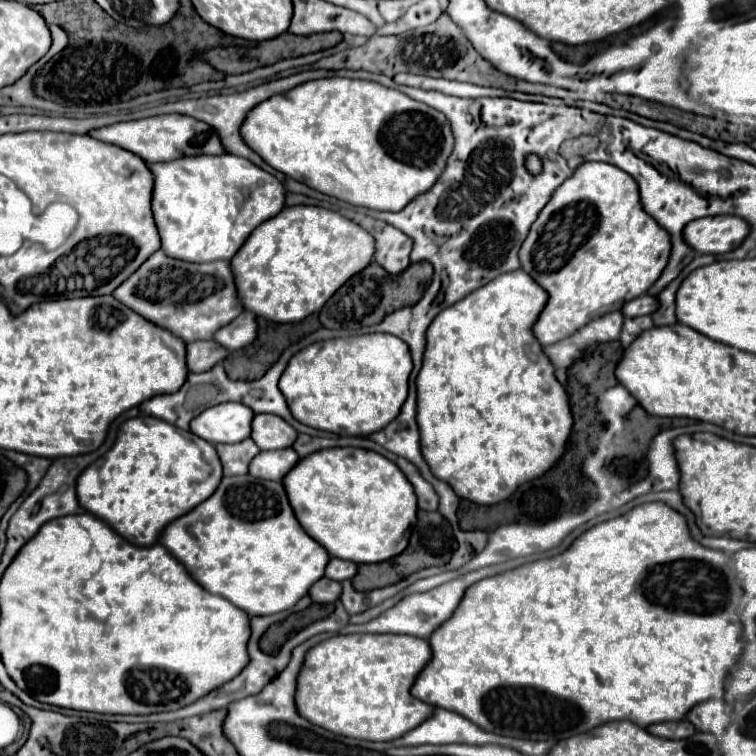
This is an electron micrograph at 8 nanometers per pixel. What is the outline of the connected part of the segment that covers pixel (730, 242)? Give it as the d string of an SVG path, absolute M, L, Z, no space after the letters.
M737 215L695 219L685 227L685 241L697 253L721 255L739 247L749 235L749 223Z

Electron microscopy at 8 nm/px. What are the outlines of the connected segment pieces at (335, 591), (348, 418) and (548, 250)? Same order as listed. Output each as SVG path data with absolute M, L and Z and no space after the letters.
M321 579L321 581L317 581L317 585L313 585L309 595L311 595L311 599L315 603L333 603L333 601L337 601L341 597L341 583Z
M385 333L313 343L291 357L279 389L297 421L313 429L365 437L381 431L401 411L413 369L405 341Z
M609 163L579 165L577 171L551 195L551 201L539 213L519 251L523 271L549 293L549 301L533 329L535 337L547 347L573 335L589 321L619 311L627 301L649 291L667 267L669 253L671 235L643 211L637 181L629 173Z

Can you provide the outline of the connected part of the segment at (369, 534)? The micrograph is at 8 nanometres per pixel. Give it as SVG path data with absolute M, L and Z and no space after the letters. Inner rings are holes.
M335 447L321 453L313 453L301 459L301 465L289 473L283 481L289 503L303 529L319 541L331 557L341 557L353 563L381 563L405 551L409 545L409 527L417 521L417 495L407 477L389 461L375 451L355 447Z

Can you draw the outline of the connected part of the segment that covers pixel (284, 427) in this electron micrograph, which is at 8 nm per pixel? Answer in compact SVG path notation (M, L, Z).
M255 415L251 439L261 451L291 447L297 439L297 431L277 415Z

